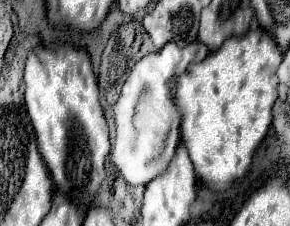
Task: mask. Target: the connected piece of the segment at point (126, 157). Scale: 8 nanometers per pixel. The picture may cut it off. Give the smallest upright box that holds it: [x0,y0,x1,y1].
[111,41,199,185]

